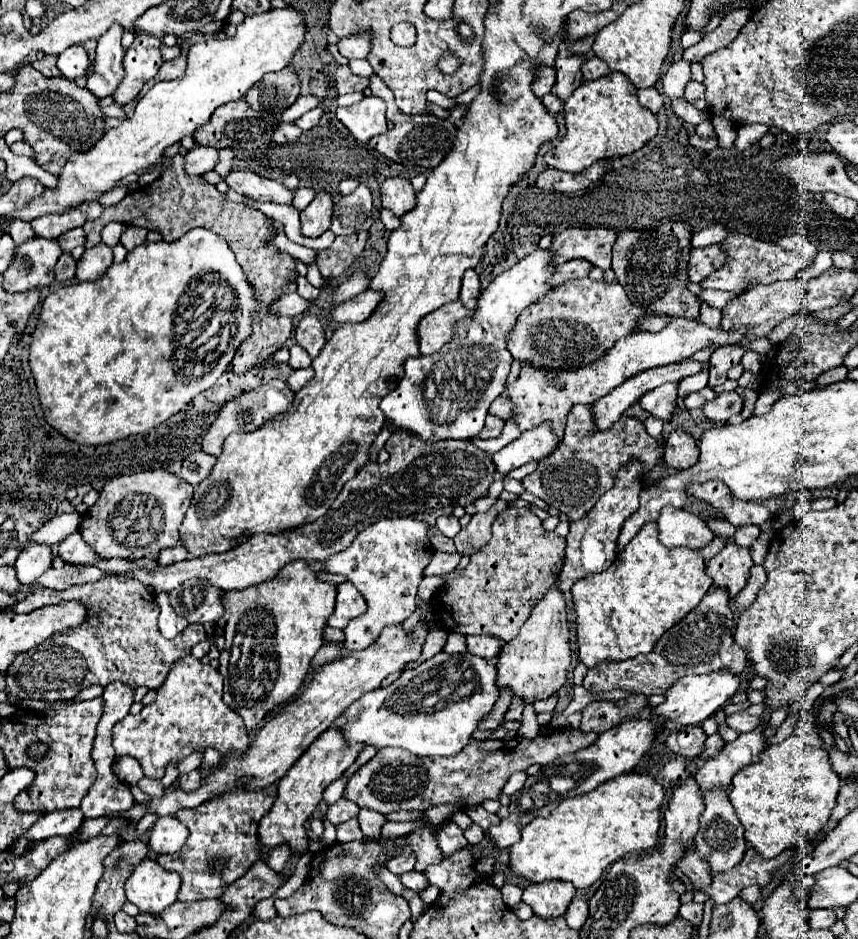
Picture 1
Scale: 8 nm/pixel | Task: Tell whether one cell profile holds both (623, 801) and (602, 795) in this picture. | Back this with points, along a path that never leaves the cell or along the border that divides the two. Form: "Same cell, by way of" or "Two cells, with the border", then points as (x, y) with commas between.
Same cell, by way of (610, 804)

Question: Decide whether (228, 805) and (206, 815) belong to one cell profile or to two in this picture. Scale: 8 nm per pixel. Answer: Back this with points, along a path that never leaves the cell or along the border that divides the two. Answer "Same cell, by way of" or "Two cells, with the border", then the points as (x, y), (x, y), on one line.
Same cell, by way of (219, 815)

